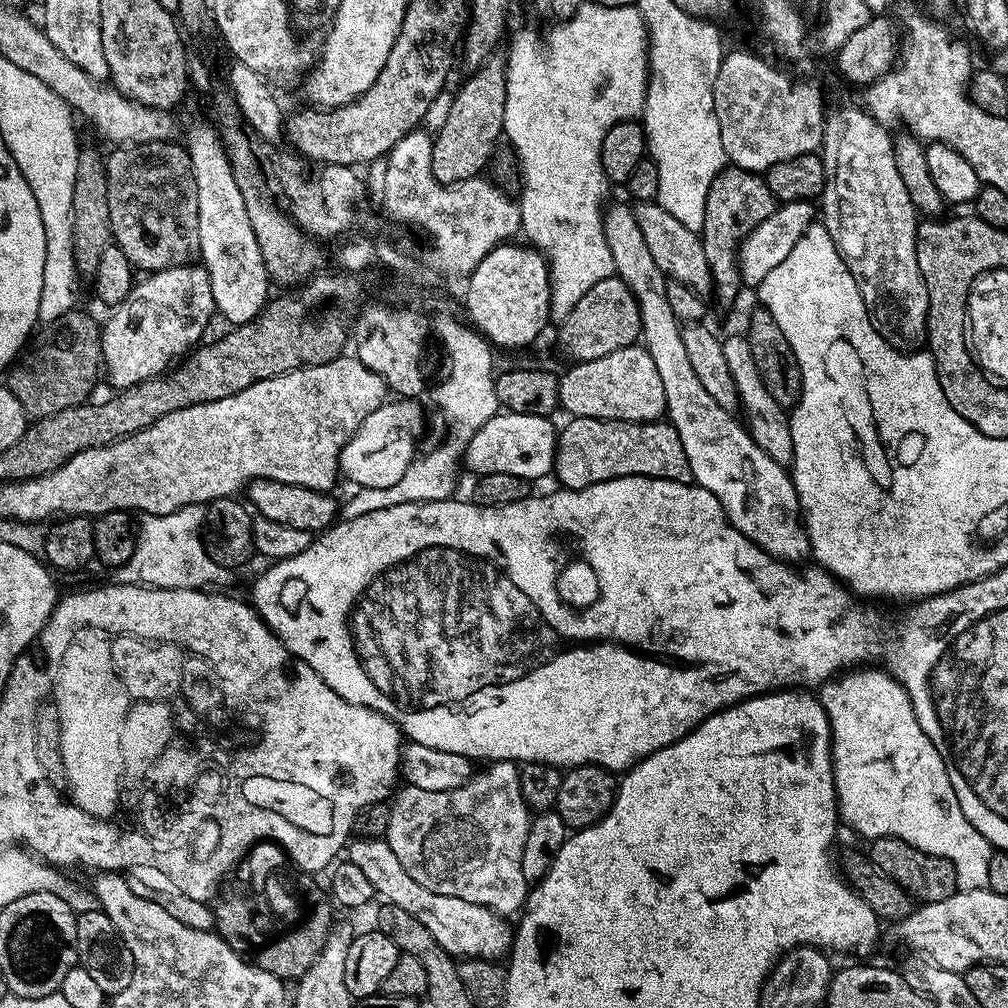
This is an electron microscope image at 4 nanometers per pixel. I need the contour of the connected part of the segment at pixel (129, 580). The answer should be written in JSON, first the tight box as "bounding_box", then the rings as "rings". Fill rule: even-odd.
{"bounding_box":[109,504,235,591],"rings":[[[191,504],[168,515],[143,515],[137,525],[134,554],[129,562],[111,571],[109,583],[196,591],[230,585],[235,571],[222,567],[209,555],[203,542],[204,522],[205,507],[201,504]]]}

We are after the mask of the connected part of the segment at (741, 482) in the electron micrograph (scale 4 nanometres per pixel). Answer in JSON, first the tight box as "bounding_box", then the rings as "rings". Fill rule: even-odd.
{"bounding_box":[603,204,810,562],"rings":[[[612,204],[607,205],[603,215],[615,275],[630,286],[640,307],[642,344],[650,358],[654,358],[654,367],[662,377],[662,390],[666,390],[666,416],[674,430],[678,430],[678,438],[682,438],[693,481],[710,490],[710,494],[722,502],[728,522],[760,548],[785,562],[807,561],[810,556],[808,532],[804,528],[800,499],[789,469],[774,462],[766,450],[758,446],[747,427],[710,398],[706,386],[702,386],[698,374],[694,374],[690,354],[686,354],[681,321],[676,319],[674,310],[670,310],[670,302],[666,300],[669,281],[664,272],[658,270],[658,262],[654,262],[642,239],[635,211],[624,204]]]}

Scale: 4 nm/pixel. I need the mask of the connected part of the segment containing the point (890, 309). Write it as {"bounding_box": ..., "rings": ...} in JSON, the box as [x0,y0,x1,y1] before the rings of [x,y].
{"bounding_box":[818,104,928,350],"rings":[[[857,104],[842,105],[824,121],[824,190],[818,200],[822,209],[822,223],[826,235],[834,240],[835,251],[839,252],[850,274],[856,279],[877,330],[897,349],[916,350],[925,343],[928,334],[928,291],[922,270],[918,270],[916,253],[918,211],[895,166],[893,134],[873,118],[867,107]]]}

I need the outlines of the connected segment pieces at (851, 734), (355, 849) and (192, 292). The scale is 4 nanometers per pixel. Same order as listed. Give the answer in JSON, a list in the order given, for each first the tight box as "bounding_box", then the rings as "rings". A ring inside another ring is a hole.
[{"bounding_box":[818,666,994,890],"rings":[[[868,666],[863,670],[852,670],[847,674],[837,675],[825,684],[819,685],[818,688],[820,703],[823,704],[826,710],[828,721],[832,723],[832,773],[834,774],[834,786],[836,787],[836,807],[839,819],[843,823],[845,820],[858,835],[868,836],[867,839],[869,841],[879,840],[881,836],[892,836],[895,840],[901,840],[901,842],[908,844],[911,848],[917,848],[931,856],[946,858],[956,871],[957,889],[974,890],[975,888],[987,888],[988,875],[990,874],[990,858],[994,851],[992,845],[969,822],[966,814],[962,814],[962,806],[958,806],[958,794],[954,794],[954,786],[950,786],[950,774],[946,770],[946,762],[942,758],[942,754],[938,754],[934,742],[930,742],[930,738],[926,738],[922,726],[918,726],[918,718],[914,714],[912,703],[906,694],[906,690],[892,677],[891,672],[883,667],[880,667],[881,669],[876,667],[880,666]]]},{"bounding_box":[346,839,514,960],"rings":[[[353,839],[347,845],[346,860],[366,874],[367,881],[374,886],[380,898],[384,897],[382,899],[387,903],[394,904],[417,918],[453,958],[498,960],[511,951],[514,930],[505,917],[488,907],[478,906],[477,903],[436,894],[424,886],[418,886],[418,882],[414,882],[414,878],[402,870],[402,862],[398,862],[394,850],[390,850],[387,839]]]},{"bounding_box":[100,263,216,390],"rings":[[[199,263],[167,268],[145,275],[143,279],[141,284],[140,281],[133,283],[128,297],[118,305],[113,311],[116,313],[108,321],[103,321],[100,329],[102,372],[103,375],[108,375],[109,382],[116,390],[135,388],[143,380],[152,380],[161,375],[169,367],[167,364],[171,360],[179,361],[189,349],[201,343],[200,335],[207,330],[208,323],[216,312],[214,294],[210,294],[208,275]]]}]

